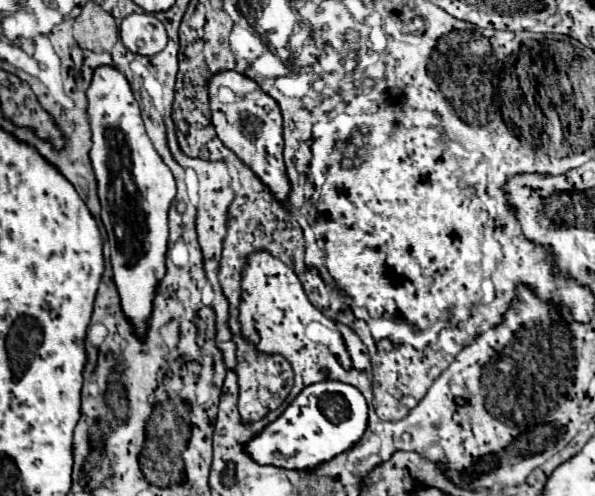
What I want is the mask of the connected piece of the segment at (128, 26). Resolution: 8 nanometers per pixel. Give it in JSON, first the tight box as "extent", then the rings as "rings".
{"extent":[120,16,168,56],"rings":[[[126,16],[120,24],[120,38],[130,52],[144,56],[162,52],[168,42],[164,24],[152,16]]]}

